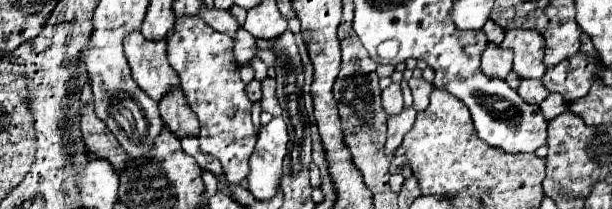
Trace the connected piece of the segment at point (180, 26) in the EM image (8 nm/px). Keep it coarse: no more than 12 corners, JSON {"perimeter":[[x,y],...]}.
{"perimeter":[[196,16],[166,36],[200,148],[240,184],[256,144],[234,40]]}

